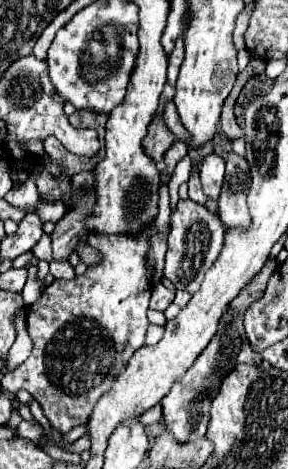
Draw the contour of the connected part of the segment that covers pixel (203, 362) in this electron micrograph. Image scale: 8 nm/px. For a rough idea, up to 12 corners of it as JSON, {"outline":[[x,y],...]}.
{"outline":[[244,316],[218,334],[162,398],[180,442],[206,436],[210,402],[238,364],[258,364]]}

